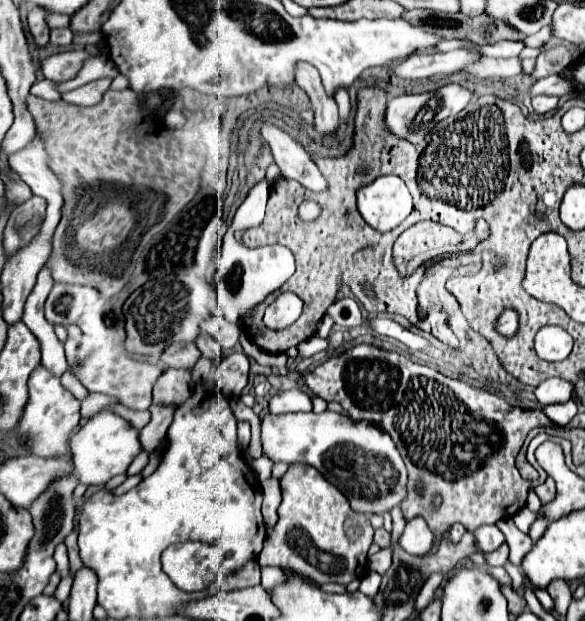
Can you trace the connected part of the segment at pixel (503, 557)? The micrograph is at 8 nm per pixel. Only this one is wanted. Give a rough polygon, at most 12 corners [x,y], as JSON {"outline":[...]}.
{"outline":[[508,546],[484,554],[488,566],[502,566],[508,560]]}

